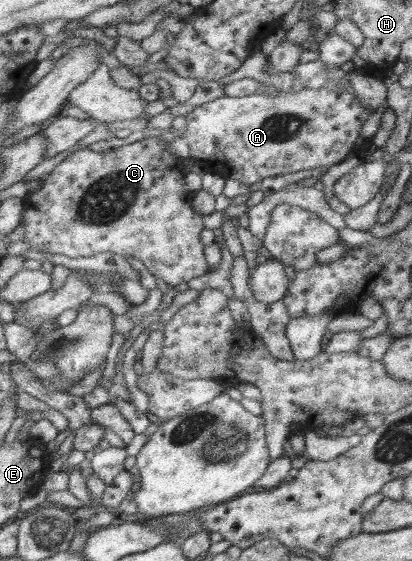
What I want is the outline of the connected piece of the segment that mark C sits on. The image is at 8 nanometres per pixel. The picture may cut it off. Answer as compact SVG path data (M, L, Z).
M147 137L142 141L129 140L129 143L126 142L123 146L112 147L103 151L103 153L96 153L91 149L84 148L75 151L73 154L67 154L64 161L61 161L39 184L40 188L24 198L24 210L19 221L19 227L23 227L23 240L21 242L30 245L29 251L59 253L59 255L67 255L71 259L91 257L91 255L105 253L105 251L111 251L111 253L121 255L125 259L126 257L133 257L133 259L139 259L141 263L144 263L152 275L160 277L165 283L173 287L180 283L187 283L193 277L205 275L209 272L210 267L204 256L204 247L201 244L200 236L203 229L207 227L207 221L202 214L197 213L191 207L190 203L195 191L189 191L186 188L184 180L187 173L183 170L183 165L181 165L178 157L169 153L169 148L168 143L158 139L158 137Z

